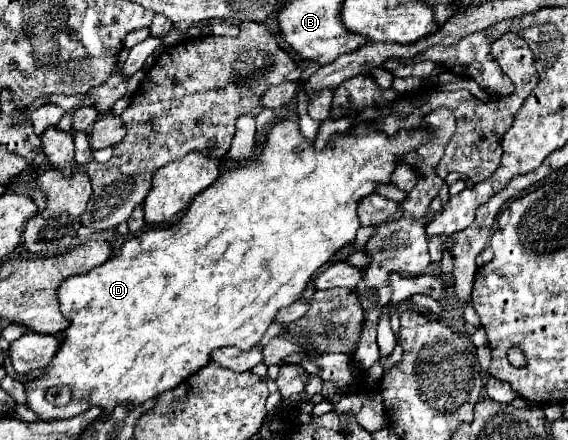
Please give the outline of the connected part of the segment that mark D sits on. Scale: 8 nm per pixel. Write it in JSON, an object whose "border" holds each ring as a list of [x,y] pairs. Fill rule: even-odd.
{"border":[[[288,114],[282,122],[276,122],[272,126],[268,138],[266,138],[262,154],[256,160],[252,160],[248,166],[226,172],[208,190],[200,192],[178,224],[168,226],[168,228],[152,228],[152,230],[142,232],[140,236],[134,236],[134,238],[126,240],[124,246],[120,248],[120,254],[112,256],[110,260],[92,268],[86,274],[76,274],[76,276],[66,278],[58,286],[56,296],[60,298],[60,310],[66,316],[66,320],[70,322],[70,326],[62,332],[60,346],[58,346],[54,358],[50,360],[50,364],[44,368],[44,372],[38,378],[32,378],[32,380],[22,378],[24,388],[26,388],[26,408],[32,410],[40,420],[48,422],[48,420],[72,418],[72,416],[78,416],[78,414],[86,412],[90,406],[98,406],[102,410],[98,420],[106,420],[106,418],[110,418],[110,414],[114,412],[114,408],[118,404],[128,404],[128,412],[130,412],[130,410],[142,406],[144,402],[148,402],[150,398],[156,398],[164,390],[176,388],[180,382],[184,382],[188,376],[192,376],[204,364],[208,364],[212,352],[220,346],[234,346],[234,348],[240,348],[240,350],[248,350],[248,348],[256,346],[260,342],[260,338],[264,336],[264,332],[268,330],[268,326],[274,322],[278,310],[296,302],[298,298],[302,298],[306,286],[310,284],[312,274],[322,264],[326,264],[336,254],[336,250],[340,250],[344,244],[348,244],[356,238],[356,230],[360,228],[360,222],[358,222],[358,216],[356,216],[358,200],[372,194],[378,184],[388,184],[398,156],[418,148],[428,138],[430,136],[428,136],[426,130],[400,130],[394,136],[386,136],[384,132],[378,132],[376,128],[372,128],[368,124],[362,124],[362,126],[358,126],[358,128],[346,132],[346,134],[334,134],[328,140],[328,144],[322,152],[314,152],[312,142],[304,140],[304,136],[298,130],[296,114]],[[64,386],[70,388],[70,402],[64,404],[64,406],[56,406],[50,400],[48,390],[64,388]]]}

